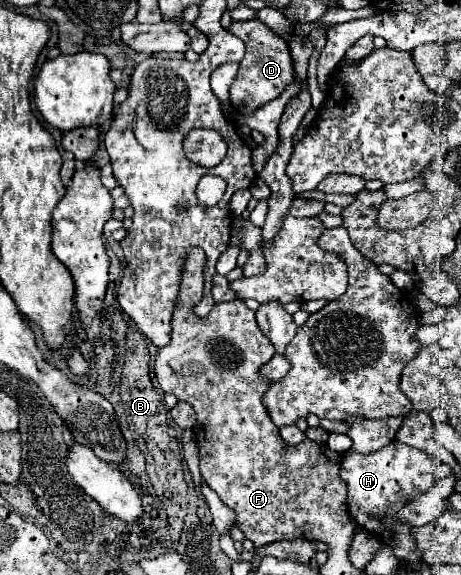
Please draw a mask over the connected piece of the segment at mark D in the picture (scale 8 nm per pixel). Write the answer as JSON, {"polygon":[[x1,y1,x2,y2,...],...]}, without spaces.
{"polygon":[[232,21,228,31,240,37,246,45,246,55,240,61,238,75,230,85,230,99,240,113,250,115,264,103,276,99,292,83,294,73,292,73,290,49,288,43,270,27,266,27,262,21]]}

